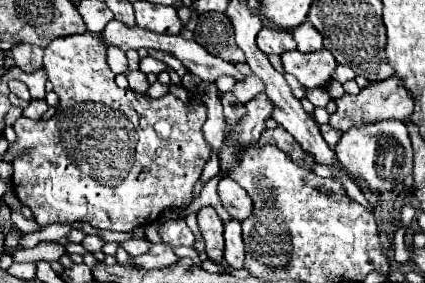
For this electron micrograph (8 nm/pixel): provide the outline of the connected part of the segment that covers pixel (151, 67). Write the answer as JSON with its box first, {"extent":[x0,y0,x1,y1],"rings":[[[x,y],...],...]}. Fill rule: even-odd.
{"extent":[139,56,167,74],"rings":[[[147,56],[146,58],[141,59],[139,63],[139,68],[145,74],[159,74],[162,71],[167,71],[166,65],[164,63],[153,59],[151,56]]]}

